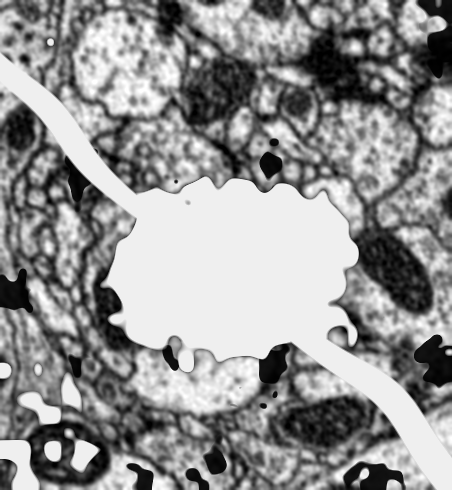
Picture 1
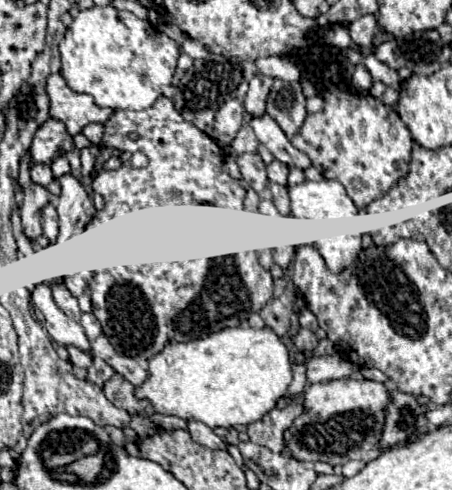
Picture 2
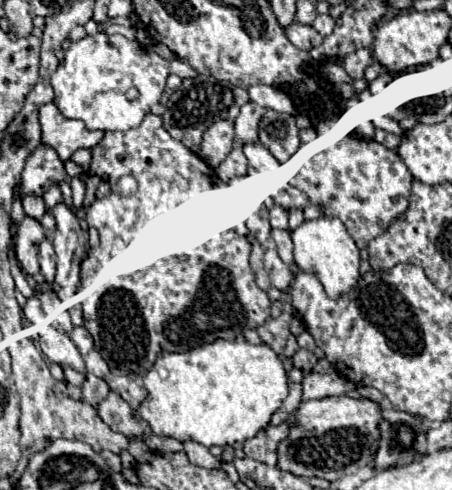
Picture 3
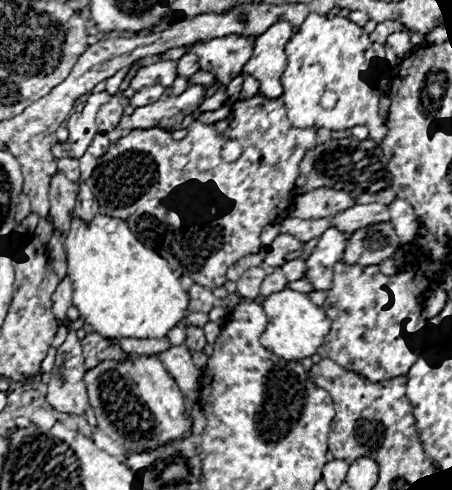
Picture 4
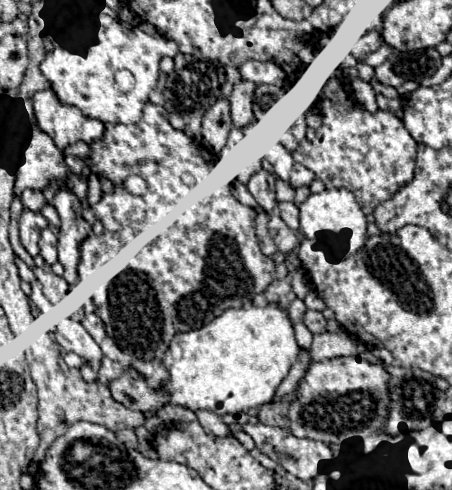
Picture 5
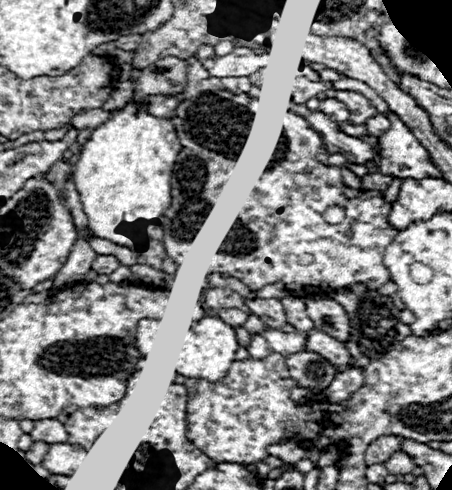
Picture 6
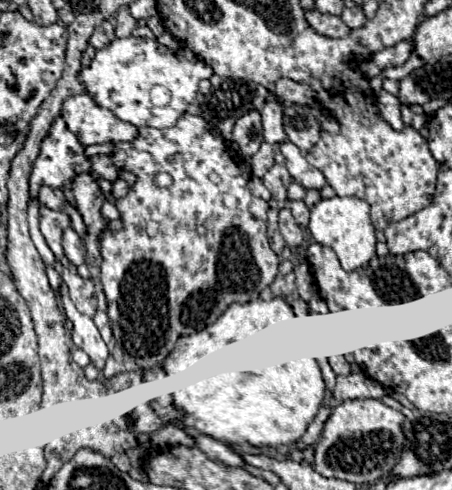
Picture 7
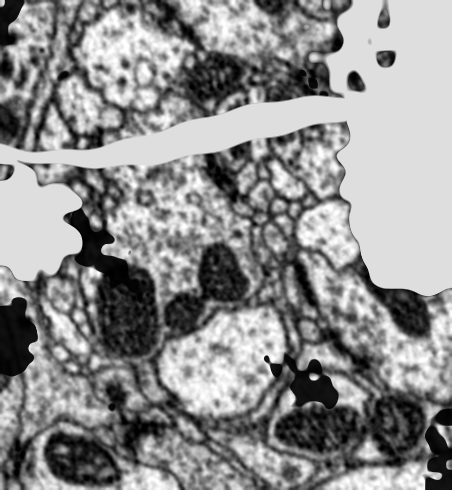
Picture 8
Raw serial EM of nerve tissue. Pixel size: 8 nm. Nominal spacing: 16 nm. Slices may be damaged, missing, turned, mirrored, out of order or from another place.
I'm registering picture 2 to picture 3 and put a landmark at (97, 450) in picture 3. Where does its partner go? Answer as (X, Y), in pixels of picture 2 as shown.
(99, 424)

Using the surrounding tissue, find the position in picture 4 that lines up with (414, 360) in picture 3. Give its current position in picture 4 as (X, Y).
(258, 439)

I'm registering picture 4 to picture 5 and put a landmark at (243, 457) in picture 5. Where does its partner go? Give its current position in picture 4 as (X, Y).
(43, 342)

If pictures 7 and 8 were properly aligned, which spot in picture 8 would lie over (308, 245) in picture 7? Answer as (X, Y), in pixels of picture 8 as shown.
(294, 251)

